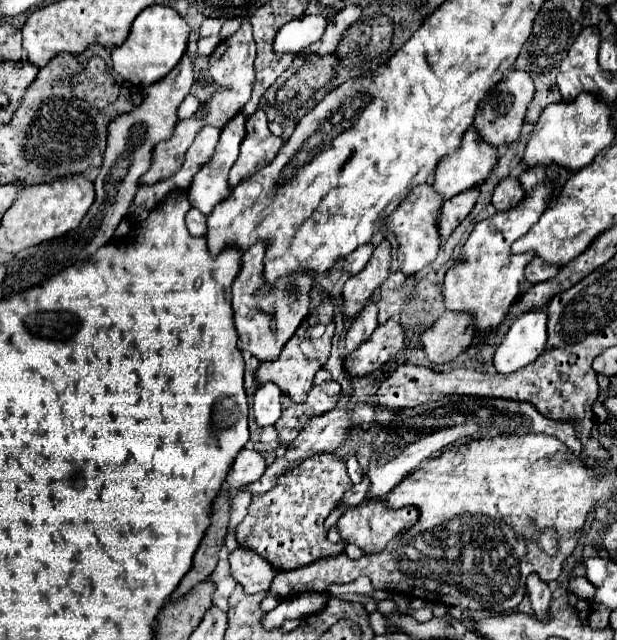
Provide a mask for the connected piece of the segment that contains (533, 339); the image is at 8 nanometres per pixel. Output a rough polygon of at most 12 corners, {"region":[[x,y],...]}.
{"region":[[546,309],[518,317],[494,353],[514,373],[546,347]]}

